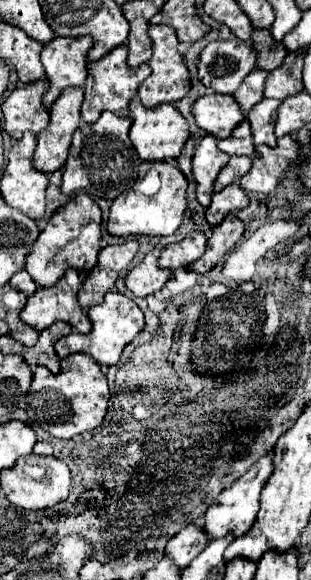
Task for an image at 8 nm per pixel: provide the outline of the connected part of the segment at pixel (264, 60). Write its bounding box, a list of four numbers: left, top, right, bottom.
[251,28,287,70]

